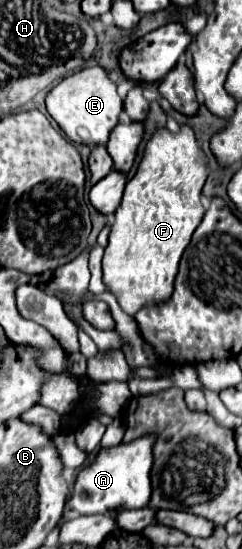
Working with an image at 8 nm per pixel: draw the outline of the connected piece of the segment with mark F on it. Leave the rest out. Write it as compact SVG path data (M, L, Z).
M181 125L177 133L157 129L145 147L137 175L125 187L101 267L107 291L117 297L129 317L147 305L167 301L173 293L179 259L205 213L201 189L207 179L207 167L199 163L201 155L201 145L191 127Z

